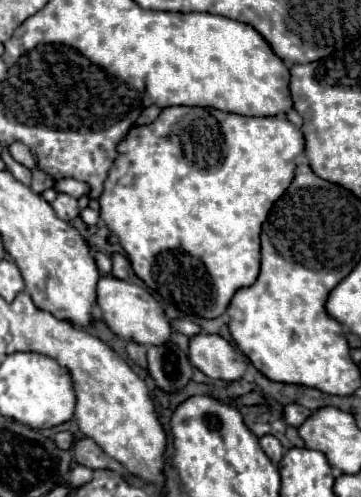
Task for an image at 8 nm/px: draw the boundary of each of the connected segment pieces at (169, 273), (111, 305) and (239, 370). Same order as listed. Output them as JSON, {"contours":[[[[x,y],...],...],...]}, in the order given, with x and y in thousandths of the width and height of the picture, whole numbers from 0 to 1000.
{"contours":[[[[460,215],[449,219],[443,235],[404,256],[371,256],[360,272],[327,292],[332,320],[316,328],[305,356],[288,368],[288,384],[277,392],[277,437],[283,445],[327,473],[332,493],[349,509],[349,517],[366,529],[371,549],[416,577],[427,581],[454,606],[476,610],[493,626],[510,634],[543,634],[560,642],[598,642],[609,638],[626,618],[637,614],[648,590],[659,581],[693,577],[715,549],[720,549],[720,465],[726,449],[737,445],[753,412],[787,392],[787,384],[803,376],[820,344],[820,316],[842,308],[842,272],[825,256],[814,256],[787,231],[765,235],[670,235],[654,227],[620,227],[582,215]]],[[[288,553],[271,565],[266,577],[266,610],[283,626],[283,646],[338,682],[377,686],[393,694],[449,694],[465,686],[476,662],[454,634],[454,622],[432,610],[432,602],[382,573],[366,573],[355,565]]],[[[548,670],[526,678],[521,718],[532,734],[587,763],[659,767],[681,746],[681,718],[604,670]]]]}

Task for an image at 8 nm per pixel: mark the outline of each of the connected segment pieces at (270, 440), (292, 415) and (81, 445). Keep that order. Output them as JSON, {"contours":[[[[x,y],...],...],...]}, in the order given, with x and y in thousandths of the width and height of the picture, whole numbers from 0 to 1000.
{"contours":[[[[731,875],[720,879],[720,895],[731,903],[731,911],[748,920],[748,928],[765,936],[781,924],[781,891],[759,879],[759,875]]],[[[803,811],[803,815],[787,819],[787,847],[792,847],[798,855],[831,859],[837,847],[842,847],[859,831],[864,831],[859,823],[842,823],[842,819],[825,815],[825,811]]],[[[227,879],[205,891],[199,899],[199,911],[205,911],[205,928],[222,932],[222,936],[238,936],[249,944],[305,944],[327,956],[355,956],[355,948],[343,944],[338,932],[327,932],[321,924],[299,920],[255,883],[244,879]]]]}

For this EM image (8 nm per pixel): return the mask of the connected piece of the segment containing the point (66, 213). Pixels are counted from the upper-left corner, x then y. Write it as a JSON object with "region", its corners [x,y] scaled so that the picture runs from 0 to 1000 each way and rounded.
{"region":[[[166,388],[166,392],[155,396],[155,404],[144,408],[144,416],[150,416],[155,433],[161,433],[166,441],[177,441],[177,445],[199,445],[199,441],[211,441],[216,429],[222,429],[216,404],[211,404],[205,396],[183,392],[183,388]]]}

